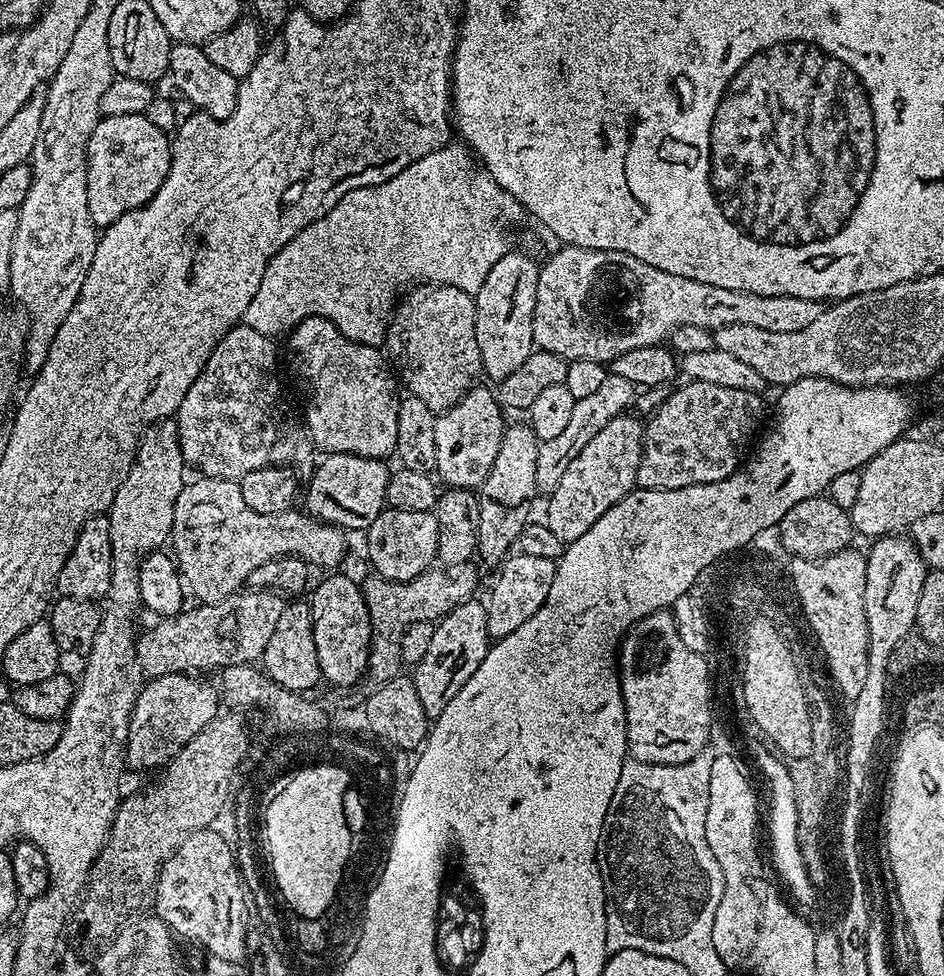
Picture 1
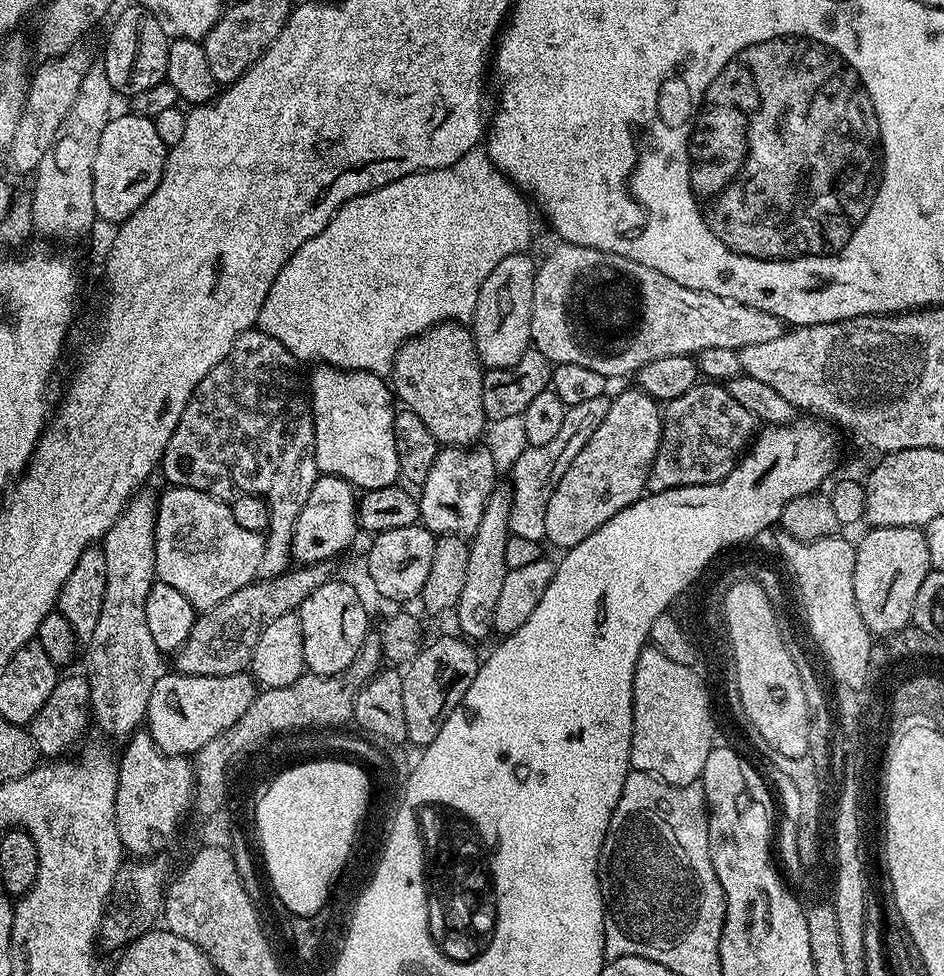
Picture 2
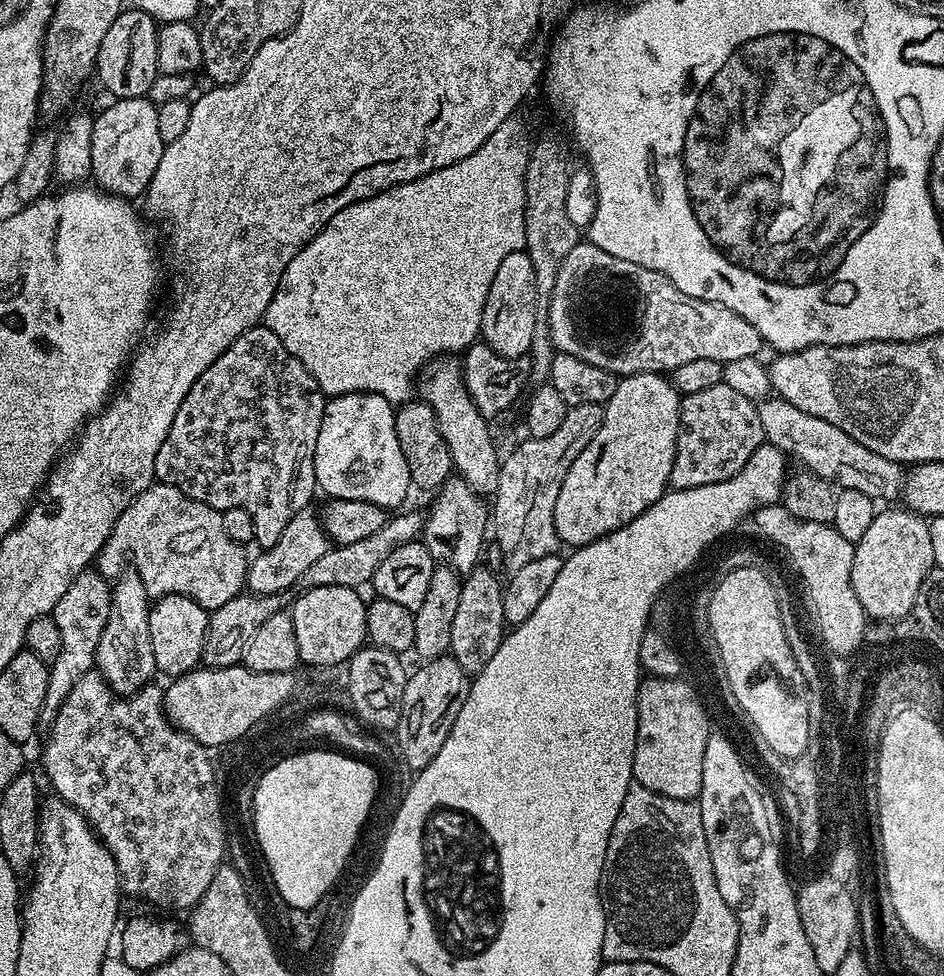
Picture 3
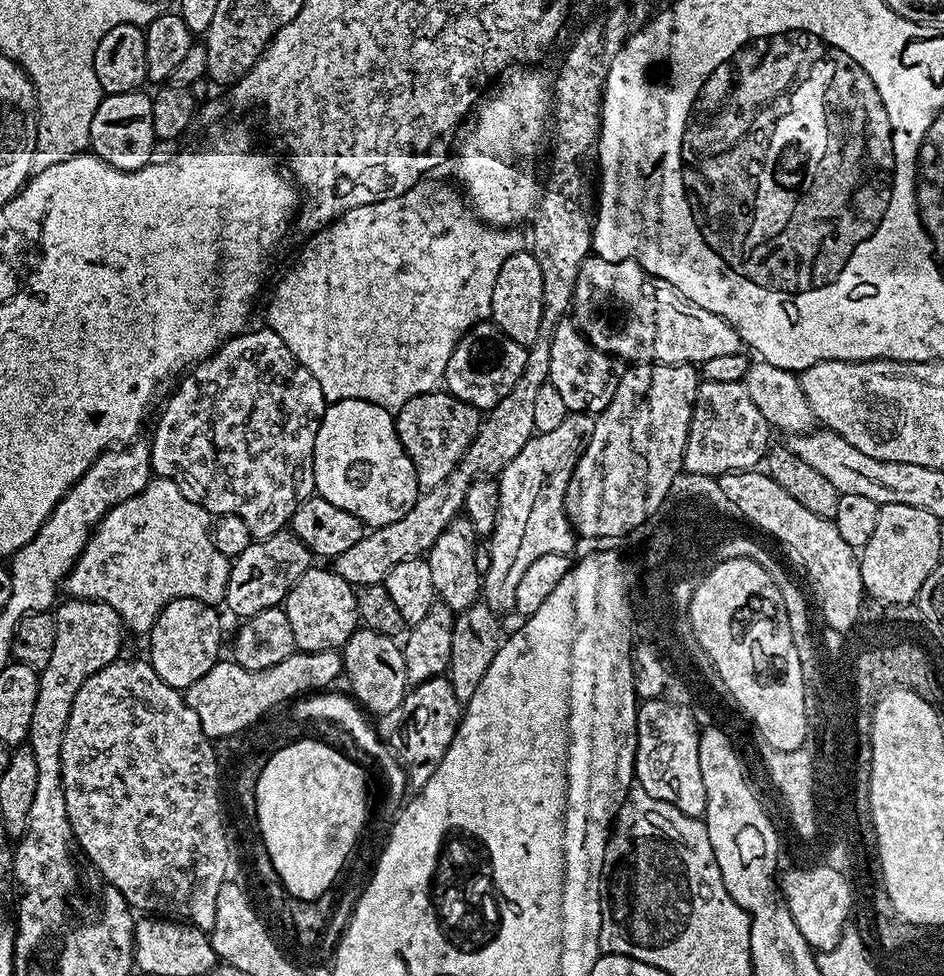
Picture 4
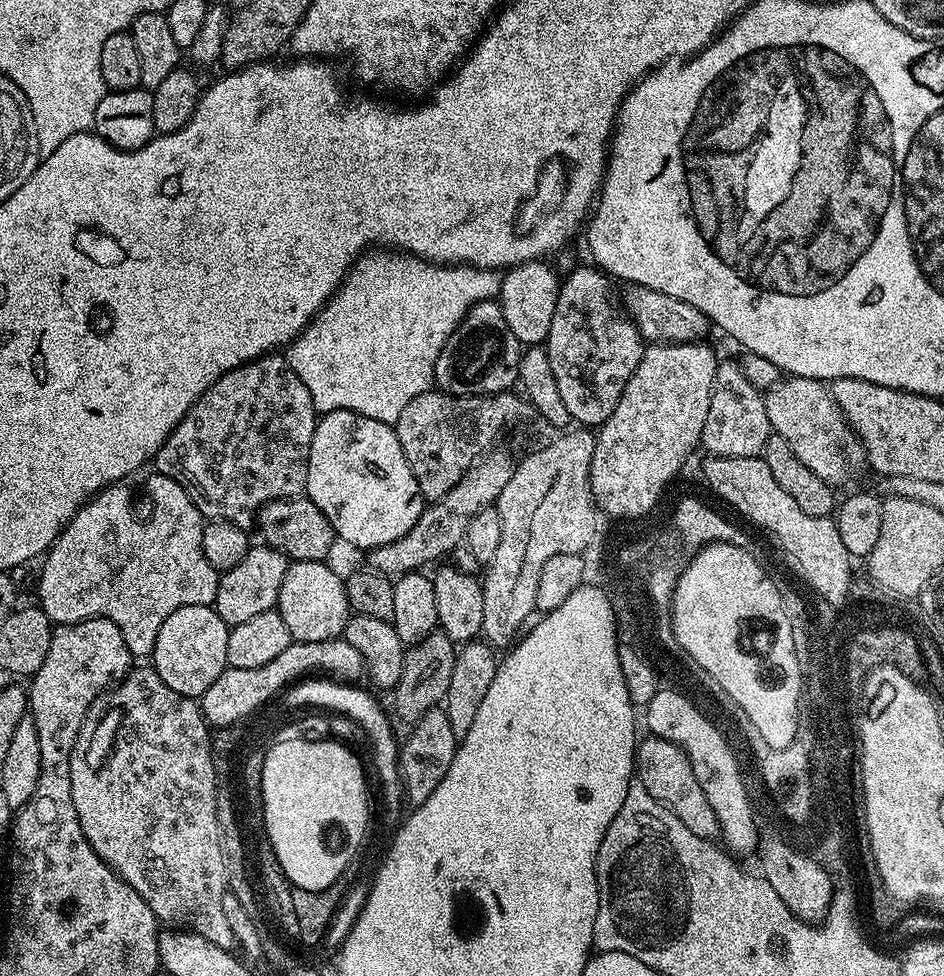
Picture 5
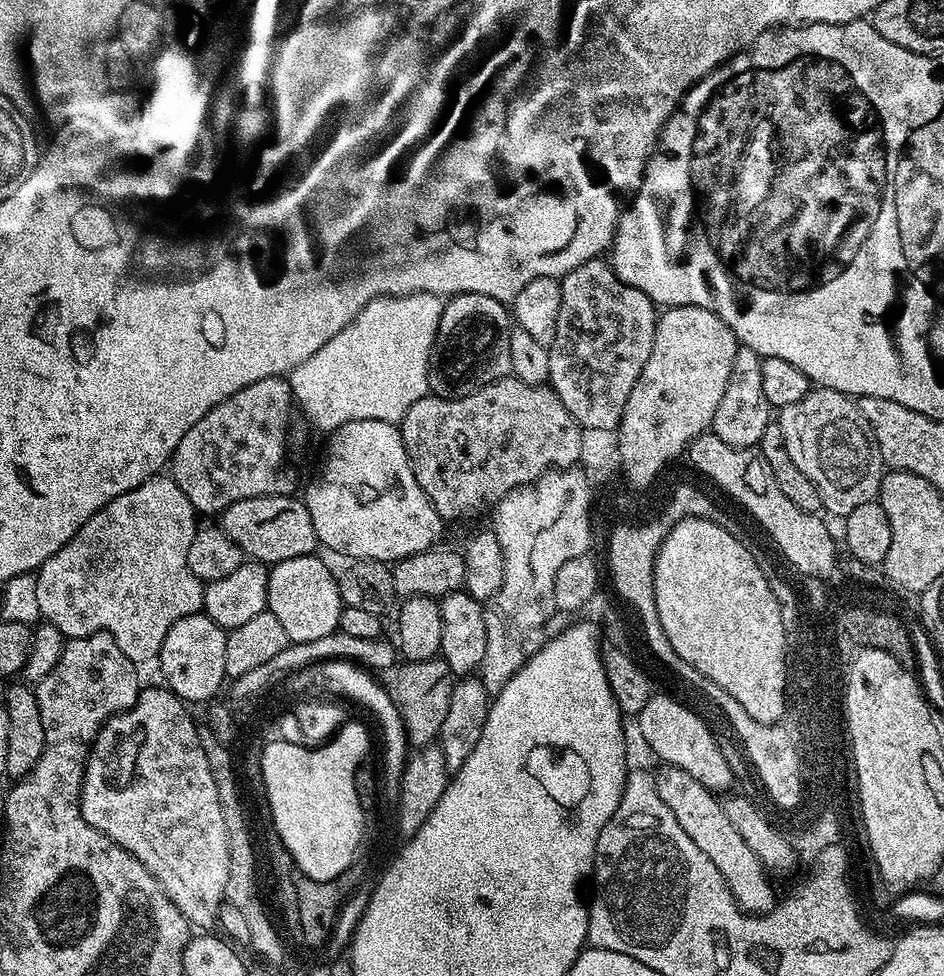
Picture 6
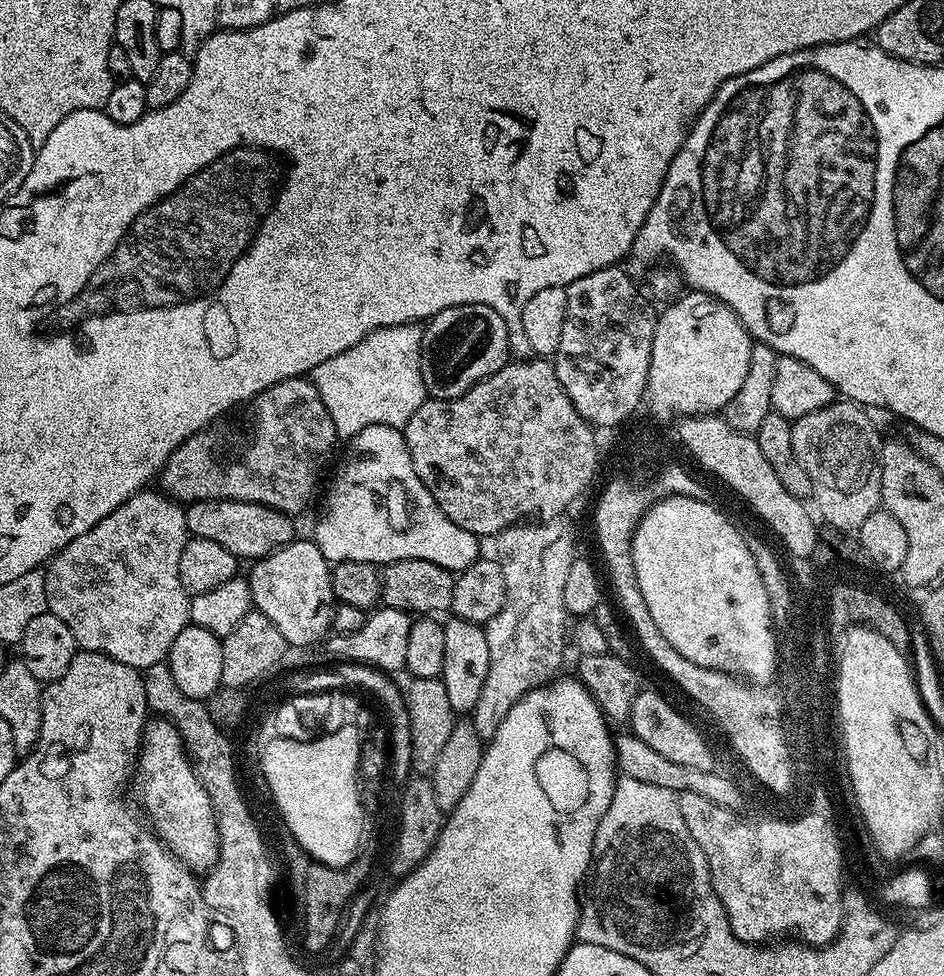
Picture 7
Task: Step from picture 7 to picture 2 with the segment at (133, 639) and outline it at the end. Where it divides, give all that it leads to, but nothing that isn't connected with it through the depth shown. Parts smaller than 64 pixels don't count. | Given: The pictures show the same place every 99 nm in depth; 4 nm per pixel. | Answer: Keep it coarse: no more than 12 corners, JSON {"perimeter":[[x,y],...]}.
{"perimeter":[[202,490],[156,501],[155,579],[193,608],[257,579],[264,536]]}

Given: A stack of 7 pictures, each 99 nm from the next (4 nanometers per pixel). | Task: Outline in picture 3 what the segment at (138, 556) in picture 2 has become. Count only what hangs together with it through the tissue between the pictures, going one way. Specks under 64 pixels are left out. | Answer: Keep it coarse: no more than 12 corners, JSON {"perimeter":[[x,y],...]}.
{"perimeter":[[135,570],[112,584],[95,671],[120,696],[157,675],[150,597]]}

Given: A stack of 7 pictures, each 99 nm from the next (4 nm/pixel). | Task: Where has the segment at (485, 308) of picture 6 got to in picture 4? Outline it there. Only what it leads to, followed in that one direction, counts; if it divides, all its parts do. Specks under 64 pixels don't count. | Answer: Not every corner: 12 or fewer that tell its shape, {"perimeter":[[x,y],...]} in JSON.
{"perimeter":[[475,324],[446,362],[447,395],[487,410],[510,394],[528,349]]}

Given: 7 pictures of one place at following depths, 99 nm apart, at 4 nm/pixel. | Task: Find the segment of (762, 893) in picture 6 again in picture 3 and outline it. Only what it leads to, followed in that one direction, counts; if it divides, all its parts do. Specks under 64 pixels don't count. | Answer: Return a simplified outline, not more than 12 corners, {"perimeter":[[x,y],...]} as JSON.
{"perimeter":[[649,675],[636,699],[632,779],[702,790],[704,712],[685,680]]}

